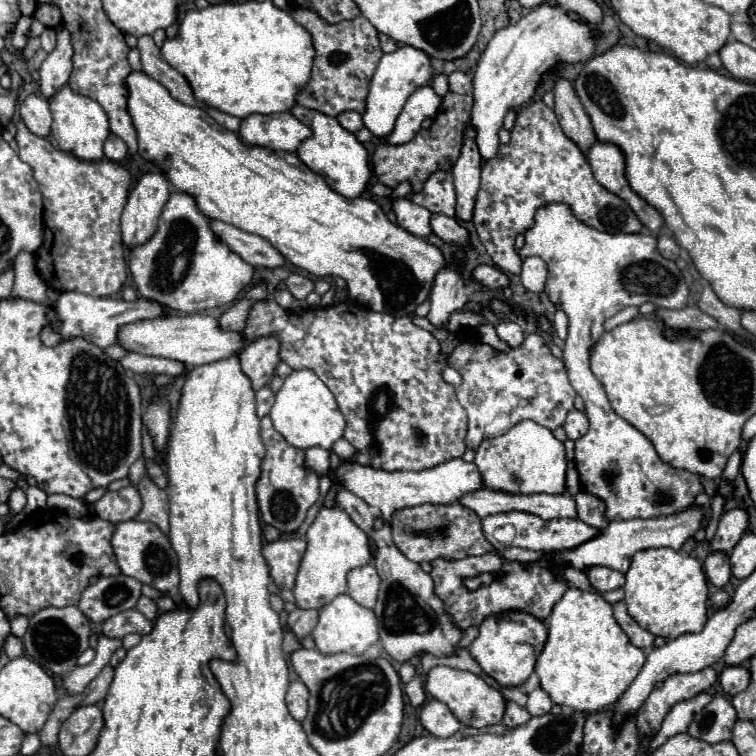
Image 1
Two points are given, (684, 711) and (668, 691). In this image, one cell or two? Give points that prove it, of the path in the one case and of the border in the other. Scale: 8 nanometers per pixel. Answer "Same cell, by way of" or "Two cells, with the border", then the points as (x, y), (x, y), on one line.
Two cells, with the border (660, 725), (662, 725), (665, 716), (667, 716), (669, 710), (675, 704), (683, 702), (683, 700), (690, 700), (697, 696), (697, 694), (704, 692)

